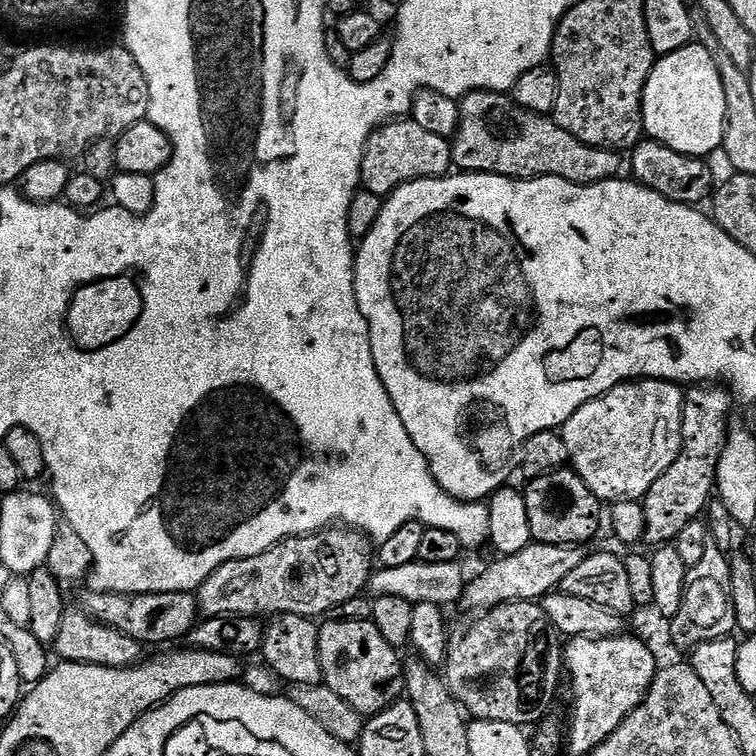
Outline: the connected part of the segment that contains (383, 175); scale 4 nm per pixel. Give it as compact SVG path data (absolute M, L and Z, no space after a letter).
M400 118L376 129L366 142L360 167L360 183L363 191L387 198L398 186L415 180L447 176L453 168L449 137L430 134L430 130L418 126L418 122L411 118Z

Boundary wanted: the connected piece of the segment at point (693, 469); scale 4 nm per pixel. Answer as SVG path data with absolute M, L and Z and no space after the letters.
M716 382L698 384L689 387L684 392L684 405L682 406L682 446L678 458L674 458L674 466L650 486L642 501L646 516L646 530L644 540L652 543L652 546L668 546L675 541L678 534L682 534L682 526L686 522L697 519L707 509L710 497L716 487L716 467L720 461L720 455L724 449L726 433L729 431L728 419L732 416L732 404L734 397L727 387Z

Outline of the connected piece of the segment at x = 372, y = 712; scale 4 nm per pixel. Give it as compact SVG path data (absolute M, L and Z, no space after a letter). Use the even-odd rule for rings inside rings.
M328 620L321 623L319 629L318 654L323 683L334 690L338 698L350 702L350 706L354 706L354 710L361 712L365 718L371 718L405 695L403 683L397 682L402 676L401 653L382 638L378 626L374 626L371 620Z

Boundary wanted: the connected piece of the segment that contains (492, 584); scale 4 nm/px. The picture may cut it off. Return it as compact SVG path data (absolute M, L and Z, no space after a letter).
M537 544L518 550L518 554L500 556L481 576L467 581L462 604L475 610L496 608L499 604L513 604L516 600L543 601L550 592L557 591L563 585L566 574L575 570L584 561L586 552L583 547L574 544Z

